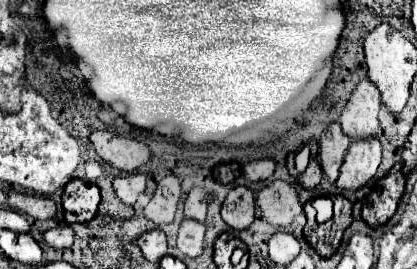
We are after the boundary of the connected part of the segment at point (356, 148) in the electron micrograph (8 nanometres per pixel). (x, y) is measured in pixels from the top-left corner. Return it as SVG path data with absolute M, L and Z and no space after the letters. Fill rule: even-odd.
M358 140L352 142L344 164L340 168L340 178L336 180L336 188L338 190L360 190L362 186L366 186L378 166L380 166L380 158L382 158L382 148L378 140Z

